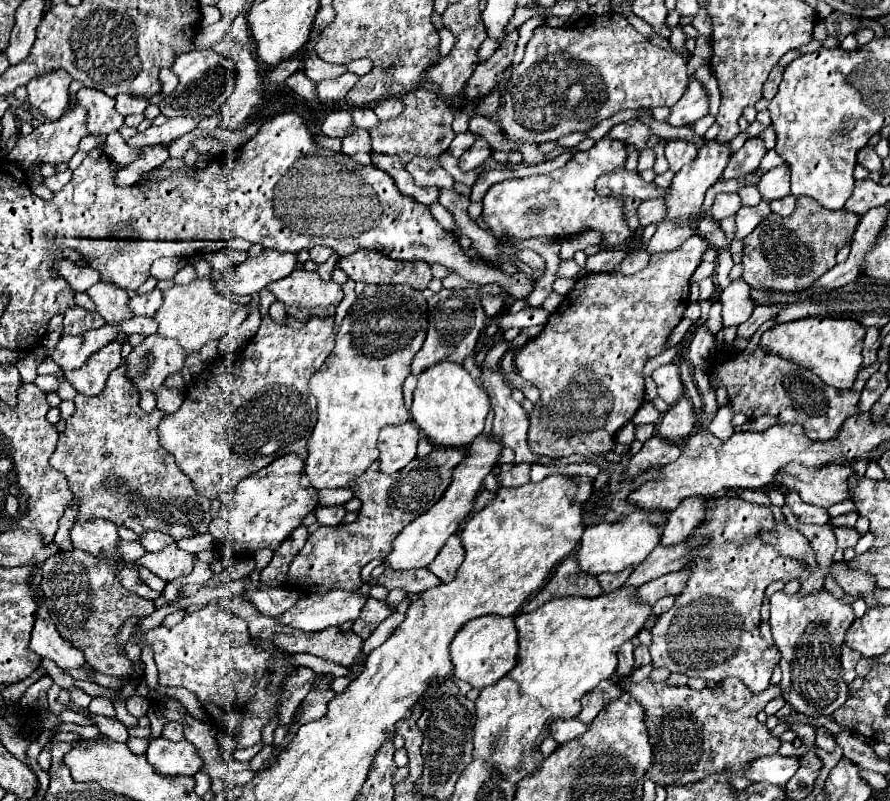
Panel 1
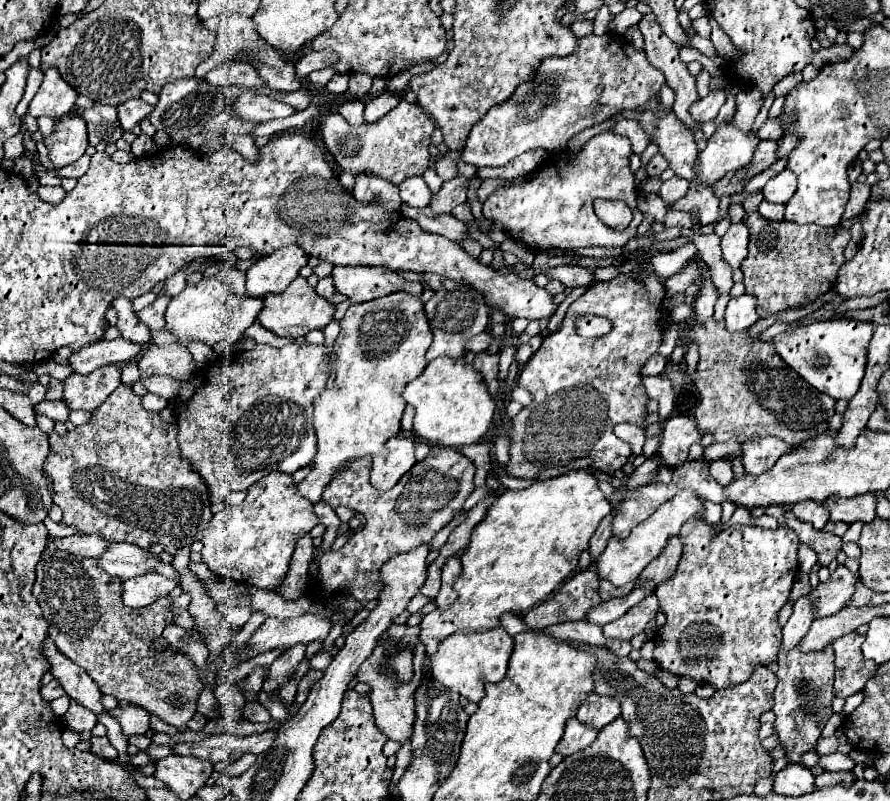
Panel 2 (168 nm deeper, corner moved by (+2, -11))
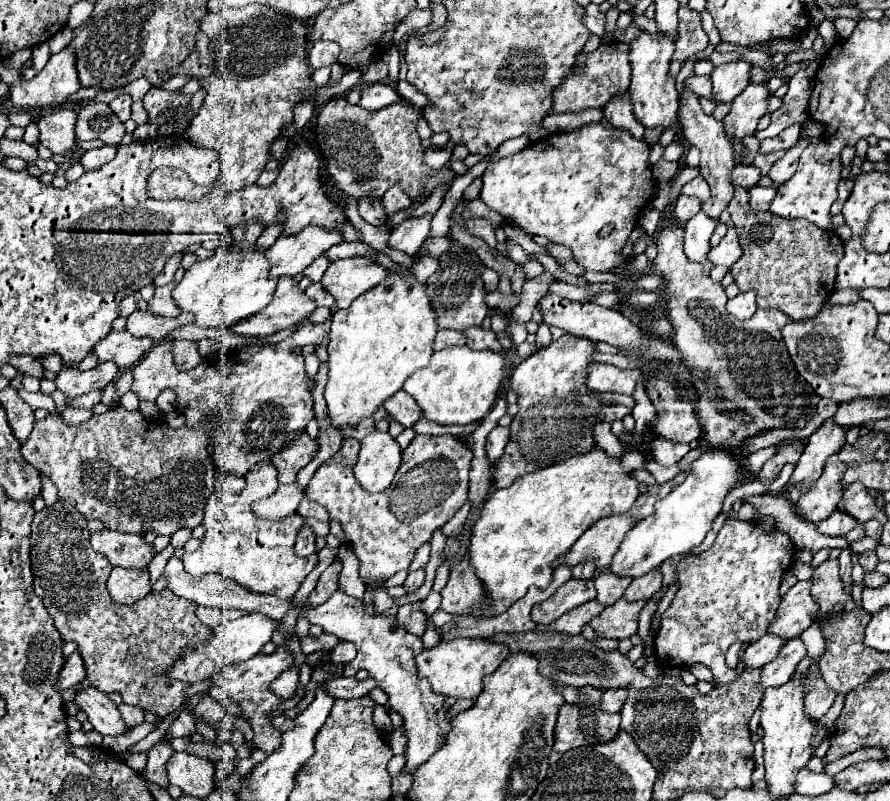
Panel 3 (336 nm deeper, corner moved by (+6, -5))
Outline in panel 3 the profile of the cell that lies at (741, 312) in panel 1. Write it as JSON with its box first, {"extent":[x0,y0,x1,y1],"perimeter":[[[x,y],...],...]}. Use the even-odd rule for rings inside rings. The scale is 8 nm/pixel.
{"extent":[727,291,757,321],"perimeter":[[[755,291],[739,293],[737,297],[727,301],[727,313],[735,315],[739,321],[751,319],[755,311],[757,311],[757,307],[755,307]]]}

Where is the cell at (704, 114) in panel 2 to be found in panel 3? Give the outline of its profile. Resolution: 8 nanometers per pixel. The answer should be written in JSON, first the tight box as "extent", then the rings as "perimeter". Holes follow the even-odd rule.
{"extent":[711,61,751,103],"perimeter":[[[735,61],[721,67],[715,67],[711,81],[713,81],[713,99],[717,103],[731,103],[741,91],[749,85],[749,71],[751,63]]]}

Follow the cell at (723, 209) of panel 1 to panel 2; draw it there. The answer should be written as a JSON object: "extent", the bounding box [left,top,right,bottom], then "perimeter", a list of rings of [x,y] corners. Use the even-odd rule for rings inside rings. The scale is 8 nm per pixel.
{"extent":[671,185,719,225],"perimeter":[[[691,185],[689,193],[679,199],[671,209],[679,209],[679,211],[699,211],[699,223],[701,225],[711,225],[713,221],[717,221],[719,215],[719,199],[715,197],[713,189],[697,189],[697,185]]]}

